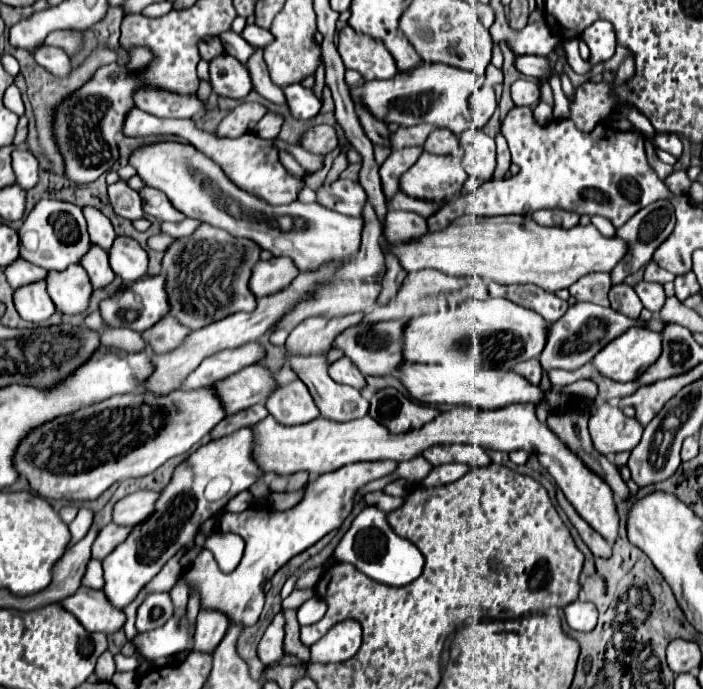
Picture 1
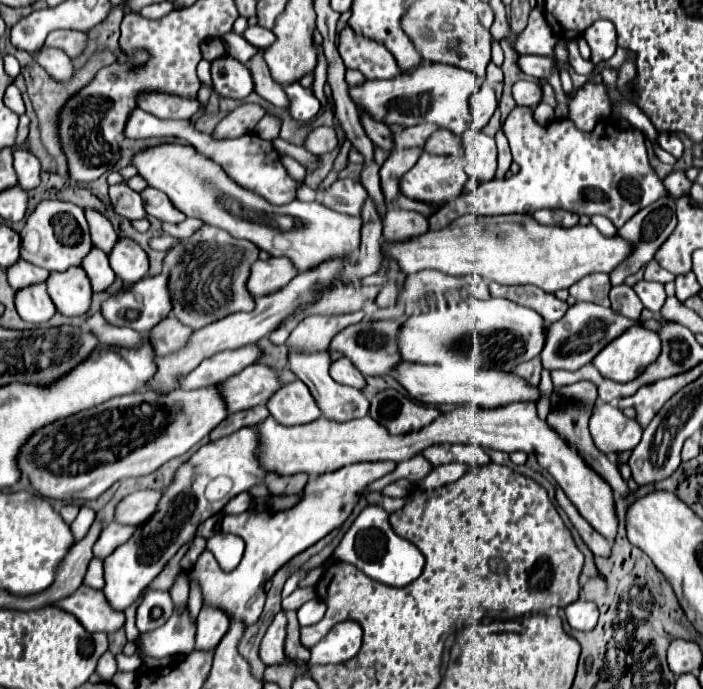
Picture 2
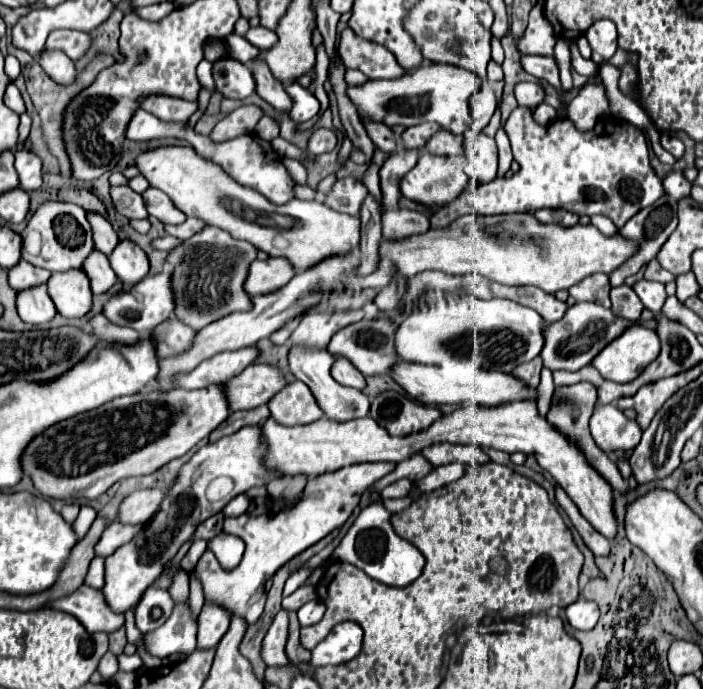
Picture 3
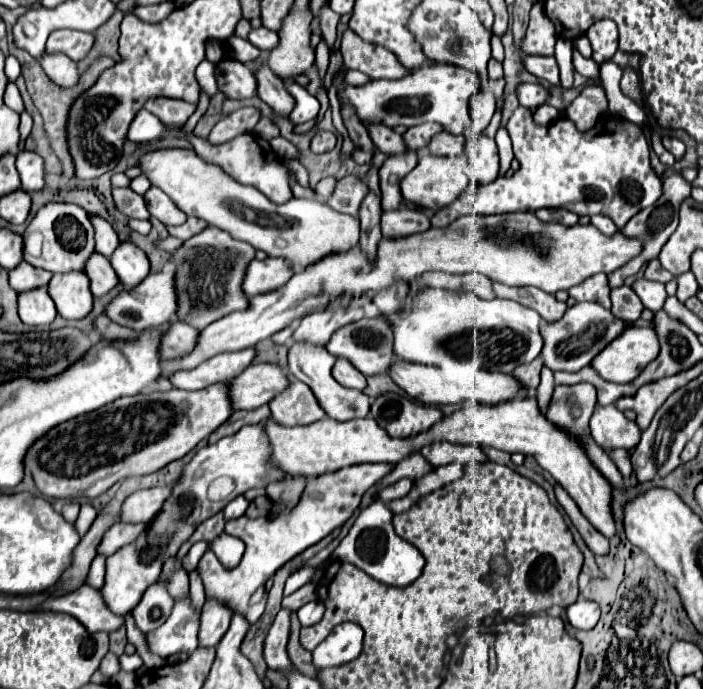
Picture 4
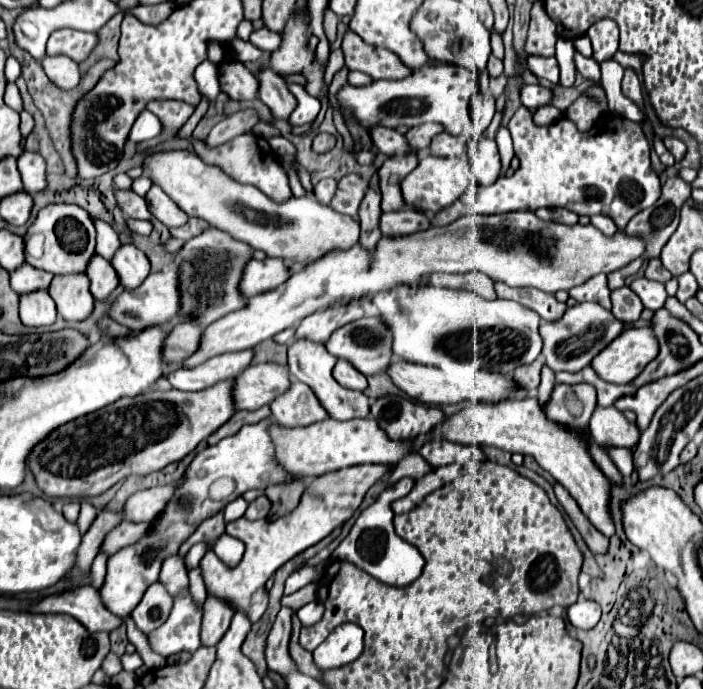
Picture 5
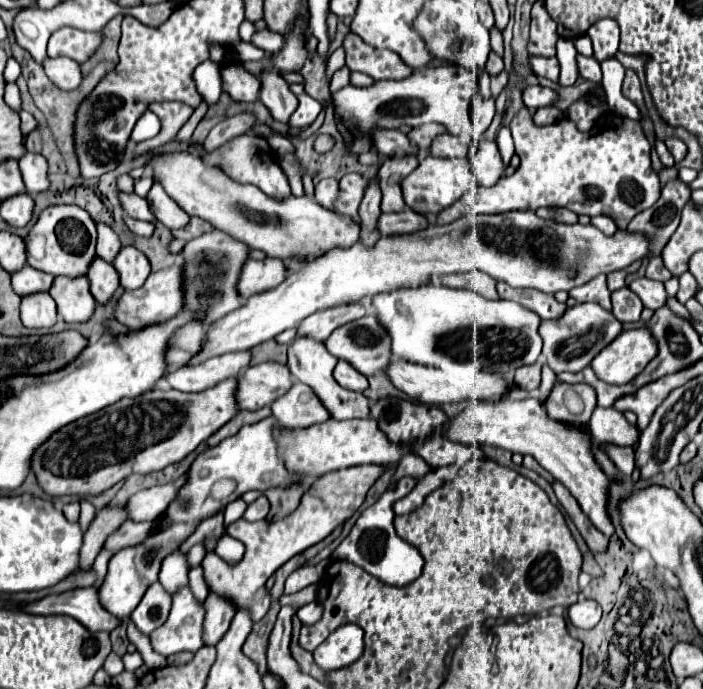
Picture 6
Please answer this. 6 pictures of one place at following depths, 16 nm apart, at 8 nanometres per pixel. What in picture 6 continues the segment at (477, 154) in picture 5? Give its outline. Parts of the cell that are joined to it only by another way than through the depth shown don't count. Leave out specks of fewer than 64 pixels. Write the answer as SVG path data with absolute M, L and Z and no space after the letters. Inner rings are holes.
M476 140L470 152L472 174L480 186L494 186L504 176L504 162L494 140Z

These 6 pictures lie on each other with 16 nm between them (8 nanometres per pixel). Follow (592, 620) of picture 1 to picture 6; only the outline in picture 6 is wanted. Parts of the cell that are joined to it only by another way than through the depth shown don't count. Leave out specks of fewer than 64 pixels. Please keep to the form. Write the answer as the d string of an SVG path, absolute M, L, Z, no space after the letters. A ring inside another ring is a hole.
M582 598L568 608L568 618L576 628L594 628L602 618L602 608L596 600Z

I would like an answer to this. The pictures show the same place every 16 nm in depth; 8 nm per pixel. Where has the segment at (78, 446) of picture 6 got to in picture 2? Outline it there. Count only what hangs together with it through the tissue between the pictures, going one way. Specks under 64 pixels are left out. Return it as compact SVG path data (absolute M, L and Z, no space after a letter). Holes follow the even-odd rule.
M218 386L200 390L170 390L168 394L142 390L130 396L116 396L96 408L78 412L66 420L58 420L34 434L24 446L18 464L20 470L30 478L32 486L44 498L56 500L94 500L104 494L114 482L130 476L146 476L158 470L168 460L186 454L204 436L208 436L222 420L226 420L228 408Z

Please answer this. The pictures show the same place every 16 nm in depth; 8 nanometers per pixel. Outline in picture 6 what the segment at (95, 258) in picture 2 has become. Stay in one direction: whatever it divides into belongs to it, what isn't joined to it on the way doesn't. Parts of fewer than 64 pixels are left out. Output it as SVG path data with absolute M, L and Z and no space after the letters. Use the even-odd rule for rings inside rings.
M98 256L92 262L88 280L90 280L90 292L96 298L96 302L100 302L100 304L108 304L112 300L114 292L120 288L120 276L118 276L116 268Z

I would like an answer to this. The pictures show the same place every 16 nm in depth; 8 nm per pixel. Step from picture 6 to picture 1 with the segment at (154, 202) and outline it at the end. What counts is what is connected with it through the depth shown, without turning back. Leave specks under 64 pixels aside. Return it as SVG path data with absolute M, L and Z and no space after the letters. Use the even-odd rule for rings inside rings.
M142 188L140 190L142 196L142 204L144 204L144 212L148 216L158 218L160 222L182 222L186 216L182 212L178 212L172 202L168 200L168 196L156 188Z

